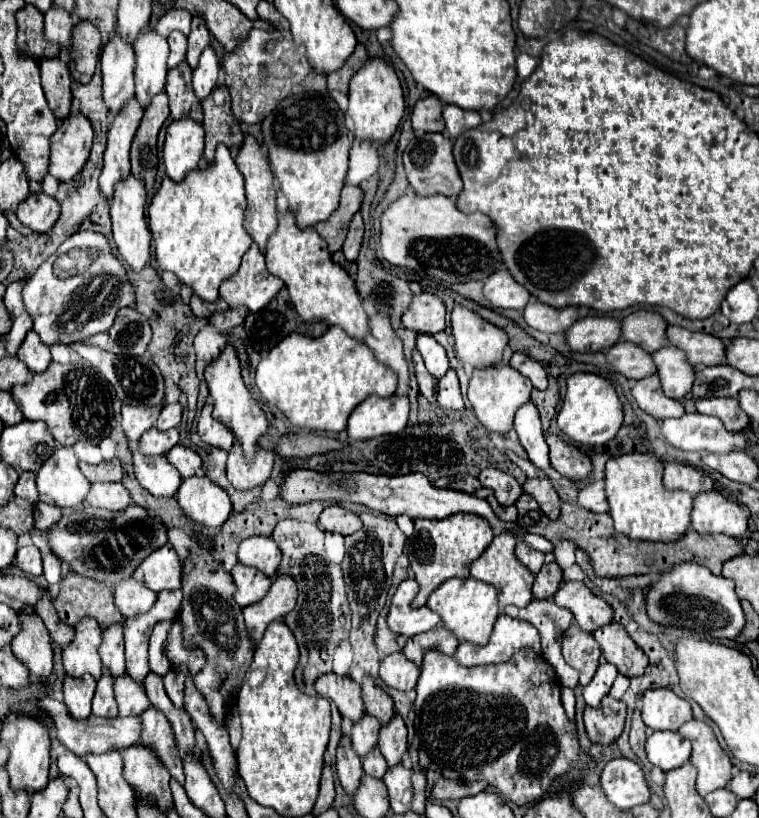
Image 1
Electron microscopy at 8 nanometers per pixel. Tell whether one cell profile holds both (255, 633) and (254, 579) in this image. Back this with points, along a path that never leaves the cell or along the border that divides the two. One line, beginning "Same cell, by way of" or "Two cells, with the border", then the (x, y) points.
Two cells, with the border (243, 609), (256, 604), (256, 602), (260, 602), (266, 596), (272, 585), (273, 577)

